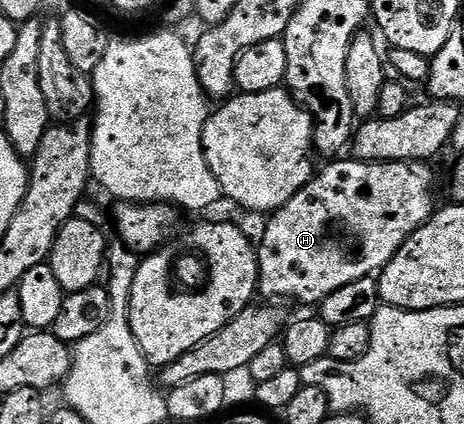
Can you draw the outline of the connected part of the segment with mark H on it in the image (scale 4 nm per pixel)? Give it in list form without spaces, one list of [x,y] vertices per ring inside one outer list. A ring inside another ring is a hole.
[[[343,159],[332,160],[330,163],[327,163],[324,169],[322,166],[312,176],[311,182],[305,187],[301,187],[301,191],[297,191],[297,195],[293,195],[293,199],[289,199],[289,203],[285,203],[280,209],[270,214],[268,221],[271,222],[268,223],[267,230],[263,233],[263,242],[258,242],[257,245],[257,256],[259,259],[257,293],[260,298],[275,299],[271,297],[284,297],[287,301],[300,301],[303,305],[318,306],[329,295],[333,295],[333,291],[338,291],[341,287],[348,286],[349,283],[357,283],[357,279],[375,277],[376,274],[390,263],[393,255],[397,255],[397,251],[403,244],[431,218],[431,214],[436,208],[436,205],[435,197],[431,194],[431,188],[435,185],[435,177],[431,174],[430,168],[432,166],[430,164],[421,161],[389,161],[386,163],[376,163],[374,161],[357,161],[354,159],[348,159],[348,161],[339,160]]]

